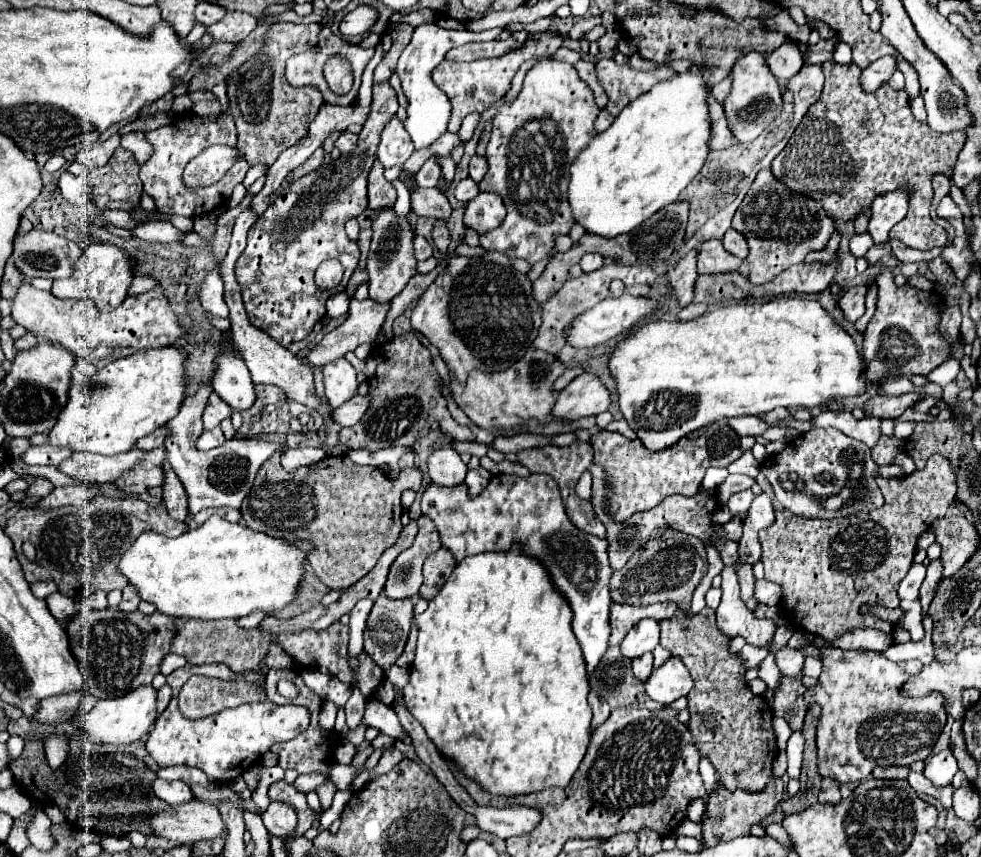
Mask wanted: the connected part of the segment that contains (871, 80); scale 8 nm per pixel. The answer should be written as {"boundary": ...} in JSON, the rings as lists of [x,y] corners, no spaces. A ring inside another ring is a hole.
{"boundary":[[[880,57],[876,63],[872,63],[868,69],[862,71],[862,85],[864,89],[872,91],[872,89],[878,89],[880,83],[888,81],[892,77],[892,73],[896,71],[898,63],[896,63],[896,57]]]}

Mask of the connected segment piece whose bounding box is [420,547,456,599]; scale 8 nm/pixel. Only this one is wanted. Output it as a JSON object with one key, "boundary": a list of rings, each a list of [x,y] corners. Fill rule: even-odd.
{"boundary":[[[446,547],[432,553],[424,563],[424,583],[420,595],[432,599],[438,593],[440,585],[444,585],[444,581],[450,577],[454,565],[456,565],[456,557]]]}

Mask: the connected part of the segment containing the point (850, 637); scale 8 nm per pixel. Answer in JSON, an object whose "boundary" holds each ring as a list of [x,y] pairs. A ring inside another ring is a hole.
{"boundary":[[[858,629],[840,637],[840,641],[832,641],[832,645],[840,649],[868,649],[868,651],[884,651],[892,643],[894,643],[892,635],[886,635],[876,629]]]}

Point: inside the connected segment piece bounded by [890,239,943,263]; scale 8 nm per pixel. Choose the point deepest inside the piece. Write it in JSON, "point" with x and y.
{"point":[904,254]}

